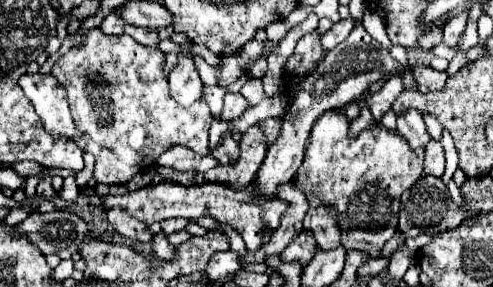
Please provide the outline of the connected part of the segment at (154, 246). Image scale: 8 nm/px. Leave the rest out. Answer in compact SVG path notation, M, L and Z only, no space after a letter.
M160 230L160 232L152 238L152 242L150 242L150 254L156 256L156 258L162 258L164 262L172 260L172 258L176 256L176 252L178 252L178 246L176 246L176 244L170 244L168 234L166 234L164 230Z

